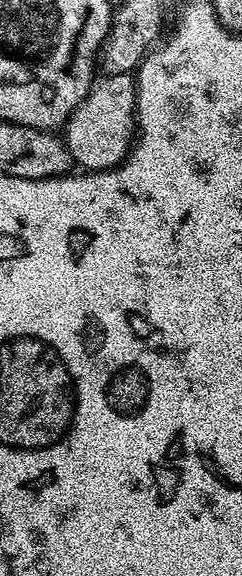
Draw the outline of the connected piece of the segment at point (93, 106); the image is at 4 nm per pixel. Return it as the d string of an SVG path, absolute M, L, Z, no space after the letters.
M133 72L102 75L85 96L84 102L69 115L63 126L63 139L74 163L91 172L115 168L129 154L135 139L137 86Z

